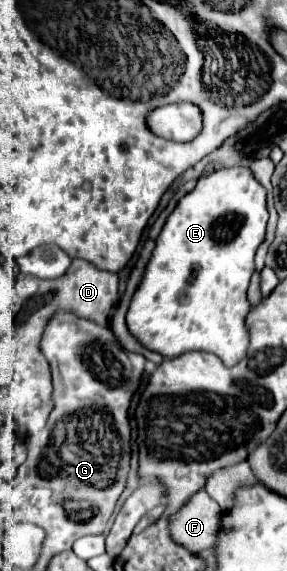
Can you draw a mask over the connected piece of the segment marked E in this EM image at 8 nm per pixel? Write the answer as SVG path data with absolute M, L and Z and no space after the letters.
M221 168L199 178L197 186L177 202L155 240L155 250L125 316L129 332L143 346L163 354L165 358L175 358L189 350L207 350L217 354L227 366L235 366L243 360L249 346L245 316L251 308L245 292L253 274L255 250L265 240L265 226L265 188L255 180L249 168Z

